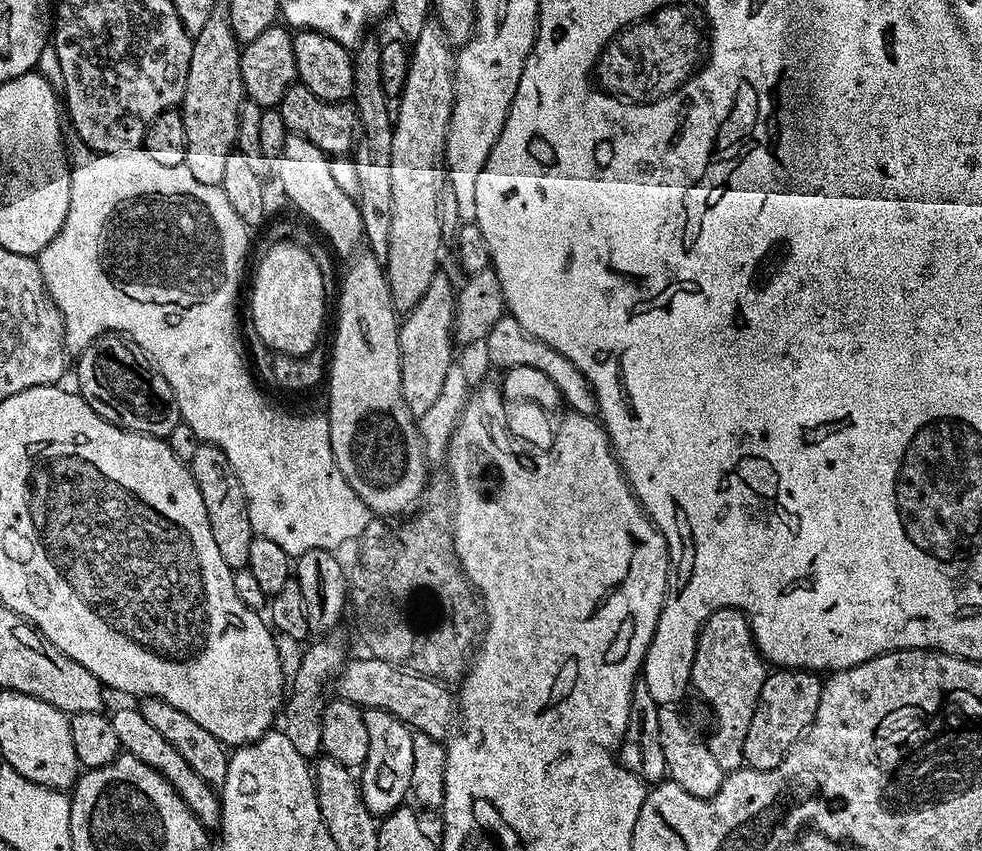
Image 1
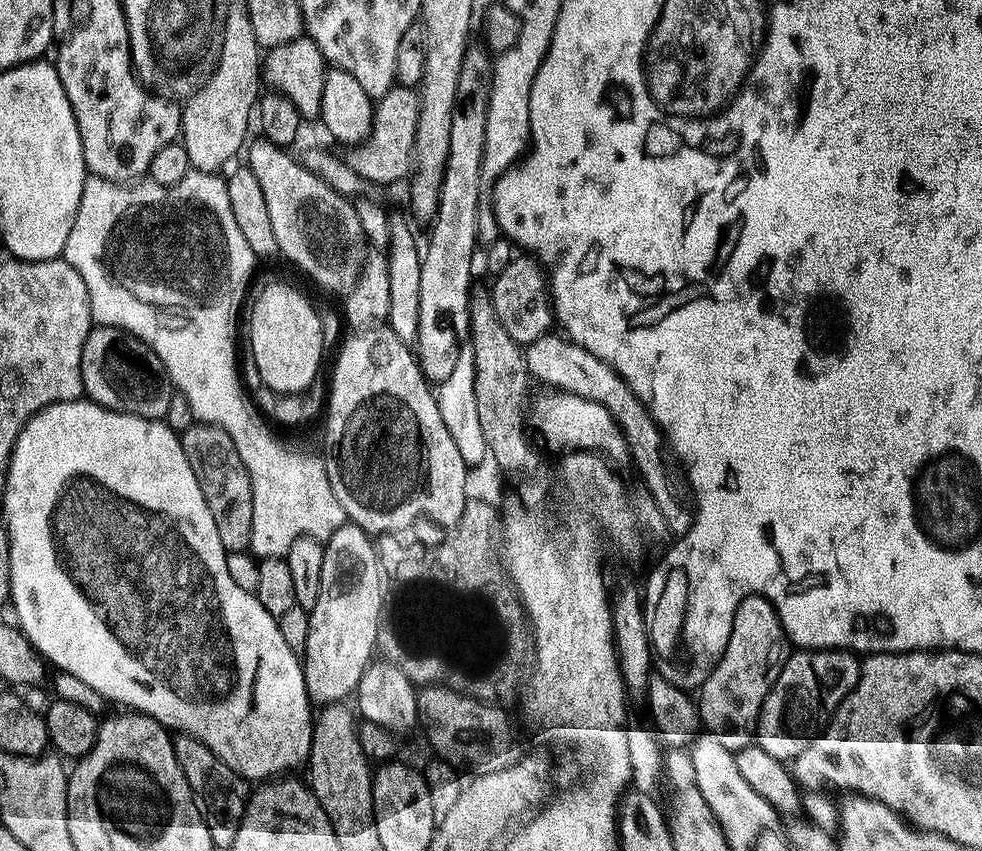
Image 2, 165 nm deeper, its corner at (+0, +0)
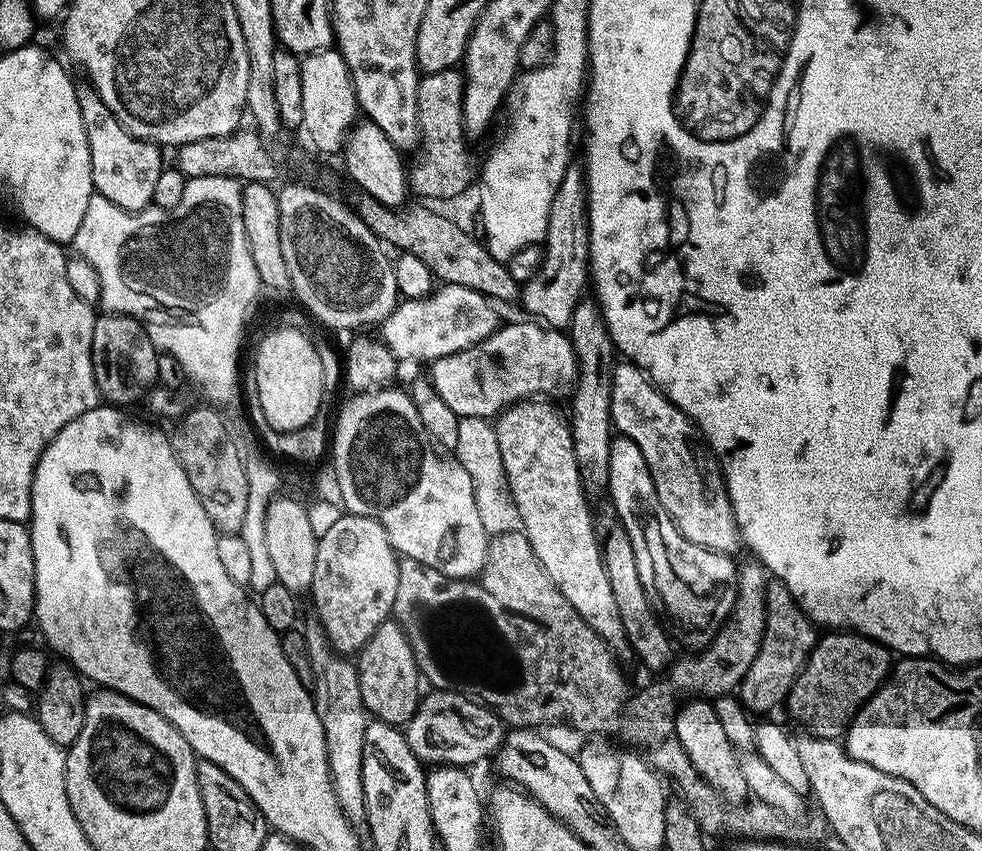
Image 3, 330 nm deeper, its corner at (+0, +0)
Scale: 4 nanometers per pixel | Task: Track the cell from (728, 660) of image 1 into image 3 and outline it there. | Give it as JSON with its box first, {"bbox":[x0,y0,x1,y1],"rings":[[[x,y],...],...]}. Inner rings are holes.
{"bbox":[738,578,818,714],"rings":[[[772,578],[768,581],[768,588],[764,592],[764,601],[766,602],[766,622],[764,623],[764,641],[760,644],[760,649],[758,650],[758,654],[754,658],[754,662],[750,662],[750,670],[744,675],[744,680],[740,683],[738,689],[738,699],[740,703],[744,705],[749,713],[755,714],[755,712],[764,712],[760,714],[768,714],[771,708],[776,708],[785,703],[788,699],[788,691],[792,689],[792,683],[798,678],[798,674],[803,670],[804,663],[808,660],[809,654],[812,652],[812,647],[816,645],[816,641],[818,639],[818,628],[817,625],[813,624],[812,620],[808,615],[806,615],[803,610],[798,606],[798,602],[794,598],[794,594],[790,594],[790,590],[781,580]]]}

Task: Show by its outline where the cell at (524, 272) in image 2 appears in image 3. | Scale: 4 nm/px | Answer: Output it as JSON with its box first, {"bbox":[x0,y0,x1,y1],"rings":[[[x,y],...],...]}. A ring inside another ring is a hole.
{"bbox":[518,163,590,330],"rings":[[[569,163],[566,174],[562,174],[562,182],[558,182],[558,190],[554,190],[554,202],[550,202],[550,218],[548,229],[542,241],[544,261],[534,278],[522,286],[518,297],[519,303],[524,303],[524,308],[529,312],[533,321],[539,322],[546,328],[557,330],[567,329],[572,320],[574,306],[585,295],[584,284],[590,280],[590,265],[588,263],[588,181],[584,169],[579,163]]]}

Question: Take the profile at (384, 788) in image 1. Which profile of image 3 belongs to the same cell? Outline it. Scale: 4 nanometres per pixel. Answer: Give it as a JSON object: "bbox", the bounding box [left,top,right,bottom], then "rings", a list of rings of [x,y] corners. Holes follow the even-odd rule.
{"bbox":[358,618,422,726],"rings":[[[389,618],[380,624],[378,630],[374,630],[372,637],[360,649],[358,671],[365,709],[377,720],[397,726],[406,725],[416,712],[418,697],[422,692],[422,680],[418,675],[416,660],[412,657],[408,636],[395,619]]]}

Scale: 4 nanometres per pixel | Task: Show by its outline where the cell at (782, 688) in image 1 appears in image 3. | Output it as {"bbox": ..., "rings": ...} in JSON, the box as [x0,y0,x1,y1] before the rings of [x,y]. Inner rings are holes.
{"bbox":[786,630,893,738],"rings":[[[847,630],[829,631],[817,639],[803,670],[792,683],[792,689],[788,691],[786,709],[788,708],[789,714],[804,727],[805,733],[829,738],[839,737],[846,726],[856,719],[860,707],[887,681],[893,667],[893,653],[877,640],[870,640],[867,636]]]}

